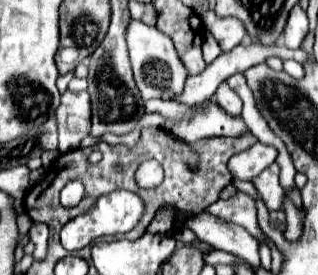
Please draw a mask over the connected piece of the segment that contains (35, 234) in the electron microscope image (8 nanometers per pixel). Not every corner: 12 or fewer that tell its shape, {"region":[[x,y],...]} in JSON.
{"region":[[33,223],[29,229],[35,243],[35,259],[47,253],[49,227]]}

